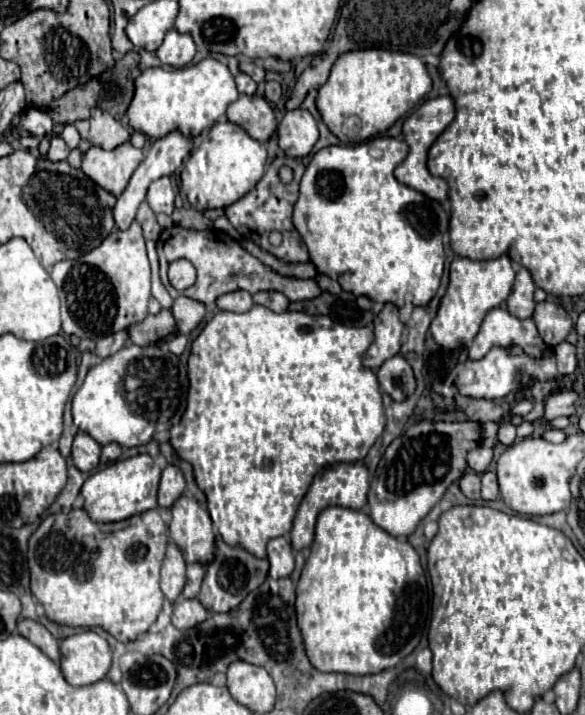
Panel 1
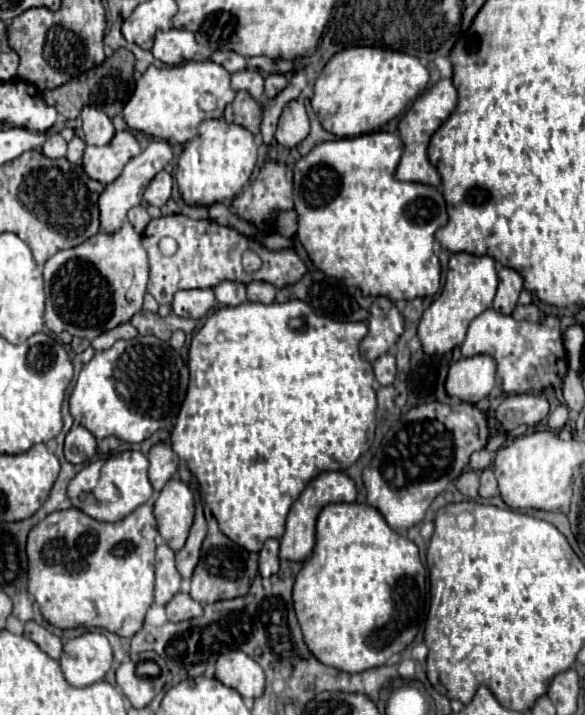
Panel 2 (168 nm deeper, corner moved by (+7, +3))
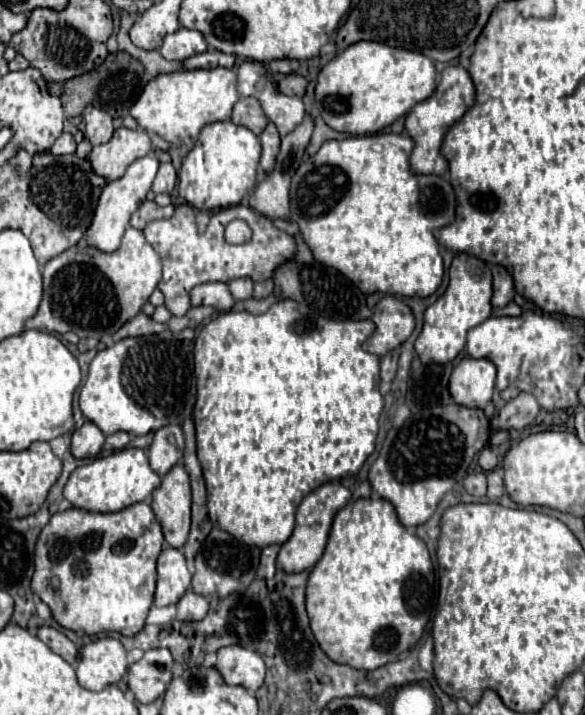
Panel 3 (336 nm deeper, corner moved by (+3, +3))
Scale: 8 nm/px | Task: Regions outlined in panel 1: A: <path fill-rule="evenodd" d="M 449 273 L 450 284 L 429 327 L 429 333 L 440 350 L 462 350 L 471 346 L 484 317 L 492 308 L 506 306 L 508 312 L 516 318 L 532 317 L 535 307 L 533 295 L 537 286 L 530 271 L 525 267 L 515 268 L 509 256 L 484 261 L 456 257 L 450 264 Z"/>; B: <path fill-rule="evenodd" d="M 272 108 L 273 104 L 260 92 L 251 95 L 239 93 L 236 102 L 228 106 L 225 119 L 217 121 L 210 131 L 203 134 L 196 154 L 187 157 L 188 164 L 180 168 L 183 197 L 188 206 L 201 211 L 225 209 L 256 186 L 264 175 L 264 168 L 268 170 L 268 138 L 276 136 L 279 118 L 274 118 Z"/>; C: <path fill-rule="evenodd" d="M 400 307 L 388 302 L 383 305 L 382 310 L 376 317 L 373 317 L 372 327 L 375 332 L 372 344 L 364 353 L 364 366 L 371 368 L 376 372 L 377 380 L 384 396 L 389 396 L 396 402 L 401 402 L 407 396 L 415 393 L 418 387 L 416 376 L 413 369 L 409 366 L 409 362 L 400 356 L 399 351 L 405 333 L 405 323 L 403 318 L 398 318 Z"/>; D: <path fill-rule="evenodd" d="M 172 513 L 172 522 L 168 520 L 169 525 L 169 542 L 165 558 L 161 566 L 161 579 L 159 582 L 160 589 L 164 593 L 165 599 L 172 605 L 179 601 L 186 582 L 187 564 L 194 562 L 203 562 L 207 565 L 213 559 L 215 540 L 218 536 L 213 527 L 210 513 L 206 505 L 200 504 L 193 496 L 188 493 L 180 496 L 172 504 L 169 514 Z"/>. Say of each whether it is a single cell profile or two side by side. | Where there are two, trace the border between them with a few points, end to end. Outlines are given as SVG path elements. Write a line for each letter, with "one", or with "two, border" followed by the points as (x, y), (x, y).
A: two, border (516, 268), (512, 286), (503, 303), (504, 305)
B: two, border (224, 119), (236, 123), (249, 135), (267, 144)
C: two, border (398, 353), (392, 355), (375, 371)
D: two, border (169, 539), (172, 540), (187, 563)

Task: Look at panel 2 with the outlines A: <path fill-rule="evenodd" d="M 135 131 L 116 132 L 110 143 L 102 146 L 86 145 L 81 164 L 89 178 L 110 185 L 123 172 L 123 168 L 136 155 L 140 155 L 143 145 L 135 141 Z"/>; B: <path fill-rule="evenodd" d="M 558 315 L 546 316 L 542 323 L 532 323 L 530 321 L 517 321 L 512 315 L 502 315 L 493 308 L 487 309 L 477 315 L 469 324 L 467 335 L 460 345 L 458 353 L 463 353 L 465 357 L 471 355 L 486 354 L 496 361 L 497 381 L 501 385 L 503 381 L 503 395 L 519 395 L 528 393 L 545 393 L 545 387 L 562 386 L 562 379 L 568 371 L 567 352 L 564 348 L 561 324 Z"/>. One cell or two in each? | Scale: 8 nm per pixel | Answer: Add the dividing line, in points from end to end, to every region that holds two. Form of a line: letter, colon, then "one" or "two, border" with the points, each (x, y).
A: one
B: one

